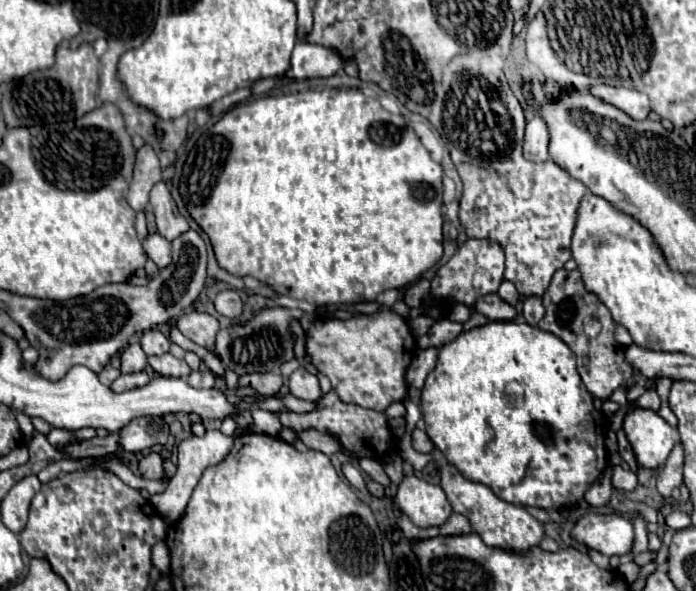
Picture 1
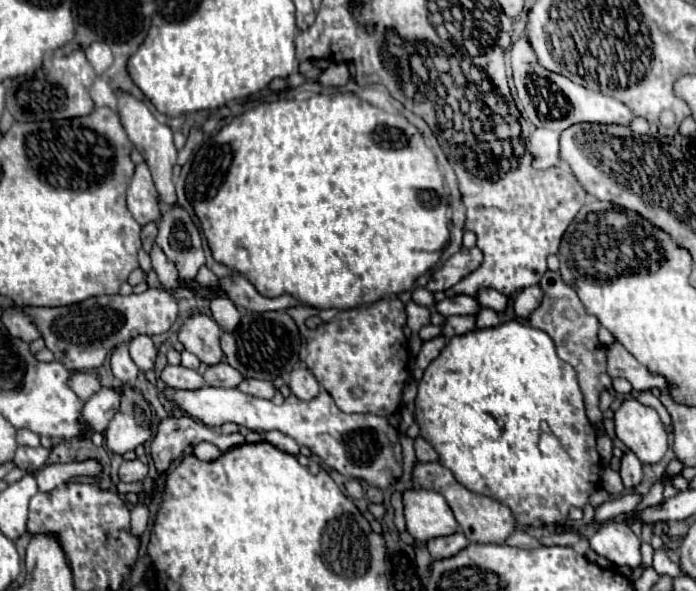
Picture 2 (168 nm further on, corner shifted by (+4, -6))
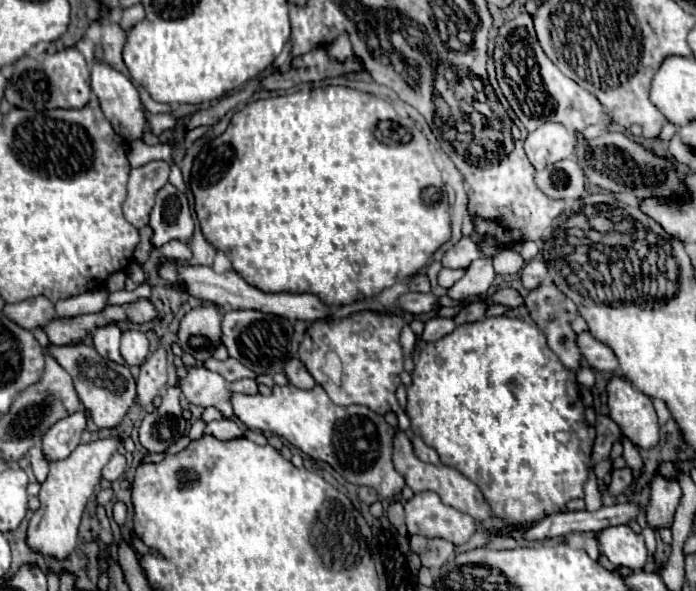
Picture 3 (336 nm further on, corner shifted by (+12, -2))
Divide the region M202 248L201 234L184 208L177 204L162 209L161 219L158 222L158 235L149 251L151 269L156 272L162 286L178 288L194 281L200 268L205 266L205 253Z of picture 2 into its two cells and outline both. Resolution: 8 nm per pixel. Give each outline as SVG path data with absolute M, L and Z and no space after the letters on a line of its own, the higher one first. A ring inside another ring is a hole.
M178 204L162 209L155 244L174 262L182 285L194 281L200 268L205 266L201 234Z
M154 244L149 251L151 257L151 269L156 272L158 281L162 286L167 288L178 288L182 286L179 282L178 270L174 266L174 262L169 261L160 249L158 244Z

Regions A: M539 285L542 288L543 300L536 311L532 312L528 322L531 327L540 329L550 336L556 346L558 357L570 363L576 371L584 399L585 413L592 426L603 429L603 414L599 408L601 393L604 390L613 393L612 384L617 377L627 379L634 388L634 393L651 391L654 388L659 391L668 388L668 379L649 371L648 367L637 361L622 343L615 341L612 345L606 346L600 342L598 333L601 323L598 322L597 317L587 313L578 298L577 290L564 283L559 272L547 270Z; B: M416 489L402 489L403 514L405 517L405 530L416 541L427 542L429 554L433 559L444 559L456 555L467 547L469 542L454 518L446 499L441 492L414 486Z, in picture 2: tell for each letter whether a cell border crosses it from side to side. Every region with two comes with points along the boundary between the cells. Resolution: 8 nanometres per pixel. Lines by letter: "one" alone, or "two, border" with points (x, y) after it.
A: two, border (607, 346), (605, 352), (606, 370), (612, 380)
B: two, border (459, 529), (449, 534), (429, 538), (426, 541)

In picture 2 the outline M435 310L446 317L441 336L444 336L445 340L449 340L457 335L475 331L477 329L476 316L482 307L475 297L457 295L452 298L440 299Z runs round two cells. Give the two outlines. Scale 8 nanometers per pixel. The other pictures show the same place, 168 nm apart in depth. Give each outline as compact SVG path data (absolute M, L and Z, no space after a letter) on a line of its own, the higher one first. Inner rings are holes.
M457 295L452 298L440 299L440 301L437 302L435 310L447 318L453 315L478 316L478 312L482 310L482 307L475 297Z
M470 315L447 317L442 327L441 336L444 336L445 340L449 340L457 335L465 335L465 333L475 331L477 329L475 321L476 316Z

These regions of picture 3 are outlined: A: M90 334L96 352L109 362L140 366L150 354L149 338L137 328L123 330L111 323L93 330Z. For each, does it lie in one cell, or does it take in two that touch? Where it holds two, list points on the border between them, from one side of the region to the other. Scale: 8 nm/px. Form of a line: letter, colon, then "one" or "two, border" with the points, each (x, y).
A: two, border (123, 330), (120, 335), (118, 348), (125, 363)

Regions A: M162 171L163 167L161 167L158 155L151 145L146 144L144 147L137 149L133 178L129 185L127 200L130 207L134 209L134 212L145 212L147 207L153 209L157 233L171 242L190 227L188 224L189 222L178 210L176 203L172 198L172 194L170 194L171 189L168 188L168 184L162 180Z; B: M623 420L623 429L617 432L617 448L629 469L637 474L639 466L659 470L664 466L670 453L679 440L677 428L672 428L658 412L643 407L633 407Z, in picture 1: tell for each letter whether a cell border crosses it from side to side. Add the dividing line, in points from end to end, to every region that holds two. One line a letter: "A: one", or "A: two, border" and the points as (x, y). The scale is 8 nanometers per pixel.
A: two, border (161, 180), (158, 180), (150, 189), (148, 195), (149, 206)
B: two, border (622, 429), (631, 447), (639, 465)

